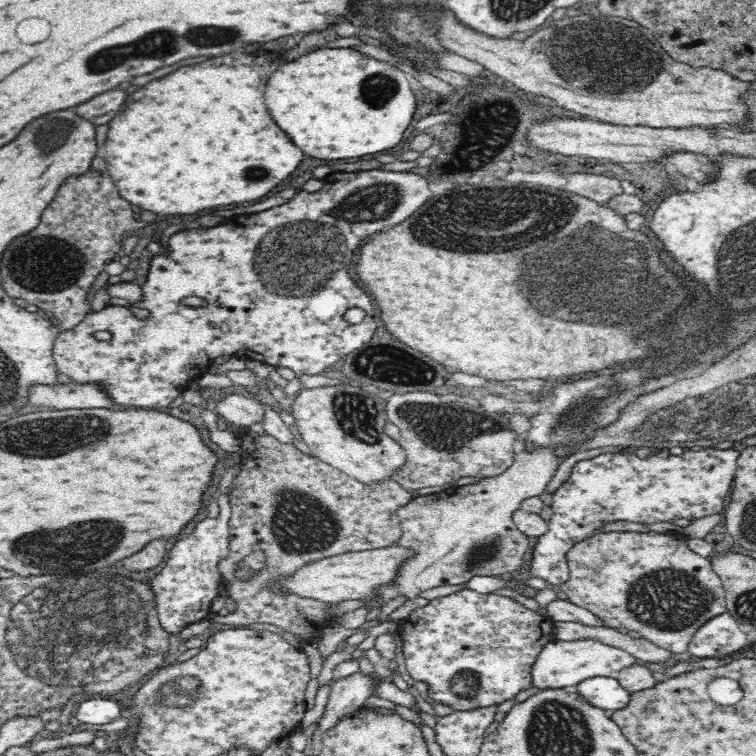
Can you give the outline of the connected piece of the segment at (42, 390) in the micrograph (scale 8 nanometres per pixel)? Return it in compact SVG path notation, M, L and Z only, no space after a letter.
M96 383L53 385L37 384L28 388L28 404L34 408L68 410L68 408L114 408L114 400Z

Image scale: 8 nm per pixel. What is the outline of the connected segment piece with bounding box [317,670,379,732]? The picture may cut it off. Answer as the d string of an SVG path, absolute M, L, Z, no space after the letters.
M355 672L352 676L342 680L333 680L332 690L326 704L326 712L317 723L321 732L338 725L344 718L352 716L356 710L364 709L364 701L372 696L374 683L379 676L374 672L372 676Z

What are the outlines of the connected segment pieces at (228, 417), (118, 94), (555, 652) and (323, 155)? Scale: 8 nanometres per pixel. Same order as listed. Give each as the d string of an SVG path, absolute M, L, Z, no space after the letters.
M224 395L216 404L214 412L220 419L236 424L240 427L249 427L256 422L263 422L264 409L258 401L244 397L244 395Z
M110 90L100 96L94 96L90 102L76 106L76 114L100 126L112 120L120 112L120 106L124 104L124 100L126 100L126 94L122 90Z
M556 640L542 647L541 653L531 666L532 685L539 691L547 689L565 689L577 686L588 678L596 676L611 677L613 673L637 663L636 657L621 648L614 648L603 642L586 640Z
M320 48L280 66L270 76L264 96L268 112L278 122L278 126L290 134L298 148L318 160L358 158L388 148L394 149L402 142L404 132L414 118L417 97L410 88L406 72L350 48Z

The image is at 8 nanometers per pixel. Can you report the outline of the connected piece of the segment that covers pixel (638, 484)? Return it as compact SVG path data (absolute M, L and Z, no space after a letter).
M741 445L725 450L706 447L672 455L653 450L642 454L629 446L619 452L578 461L571 468L569 478L552 494L552 517L547 520L546 534L539 536L534 544L530 576L544 579L552 587L568 582L566 554L607 522L629 520L652 524L718 514L730 494L740 448Z

